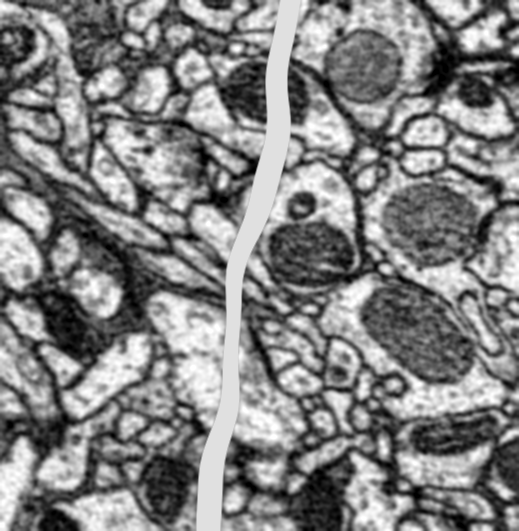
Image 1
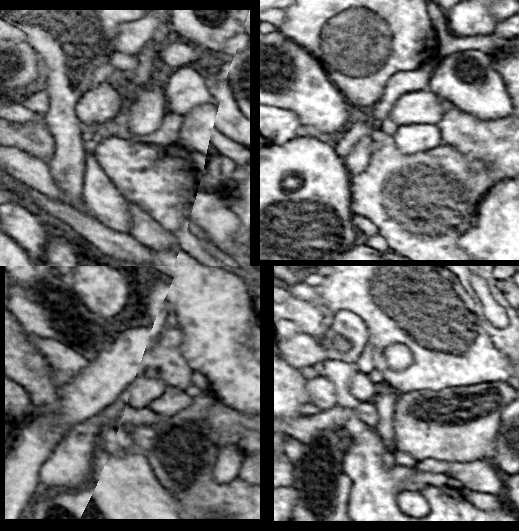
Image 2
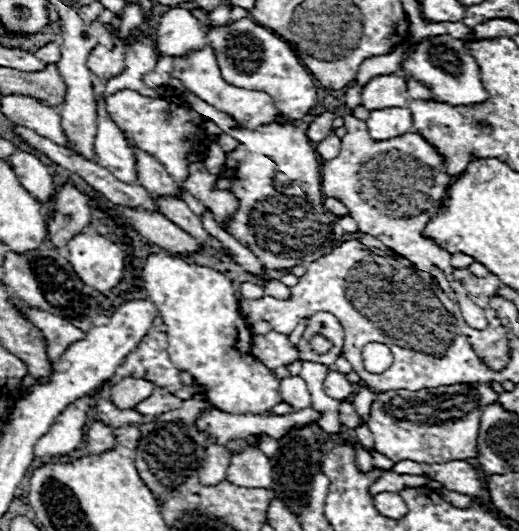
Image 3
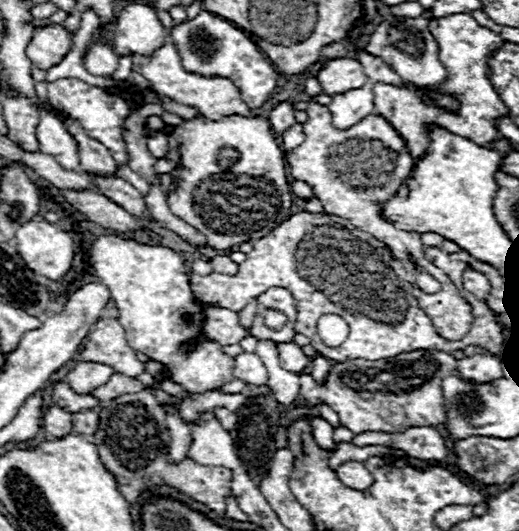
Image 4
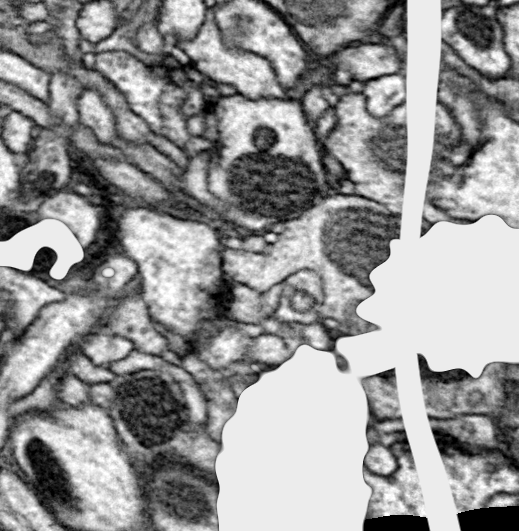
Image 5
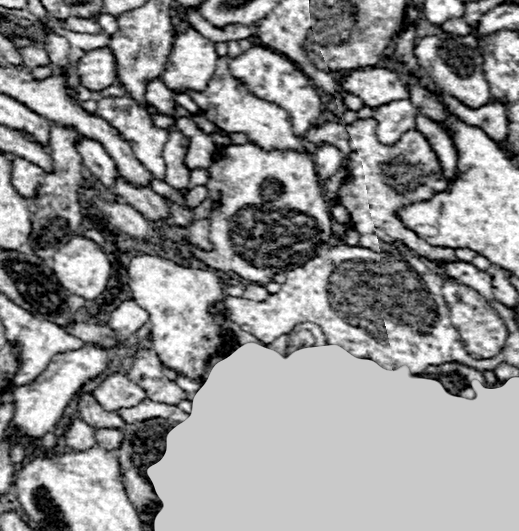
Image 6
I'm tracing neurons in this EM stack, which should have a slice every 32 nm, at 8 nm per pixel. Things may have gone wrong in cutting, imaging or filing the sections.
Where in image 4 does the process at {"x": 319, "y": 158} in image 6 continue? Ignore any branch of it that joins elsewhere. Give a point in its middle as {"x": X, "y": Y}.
{"x": 283, "y": 116}

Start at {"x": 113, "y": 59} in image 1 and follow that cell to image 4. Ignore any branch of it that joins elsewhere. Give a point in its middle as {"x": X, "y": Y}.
{"x": 45, "y": 10}

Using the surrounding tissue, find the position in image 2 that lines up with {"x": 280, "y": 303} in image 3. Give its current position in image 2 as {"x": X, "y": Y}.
{"x": 301, "y": 303}

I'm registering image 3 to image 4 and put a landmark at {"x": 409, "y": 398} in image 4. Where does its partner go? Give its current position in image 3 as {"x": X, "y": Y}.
{"x": 448, "y": 431}

